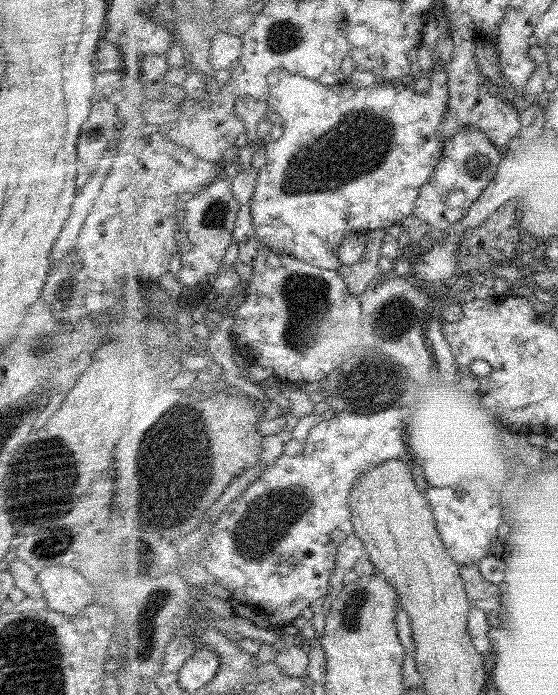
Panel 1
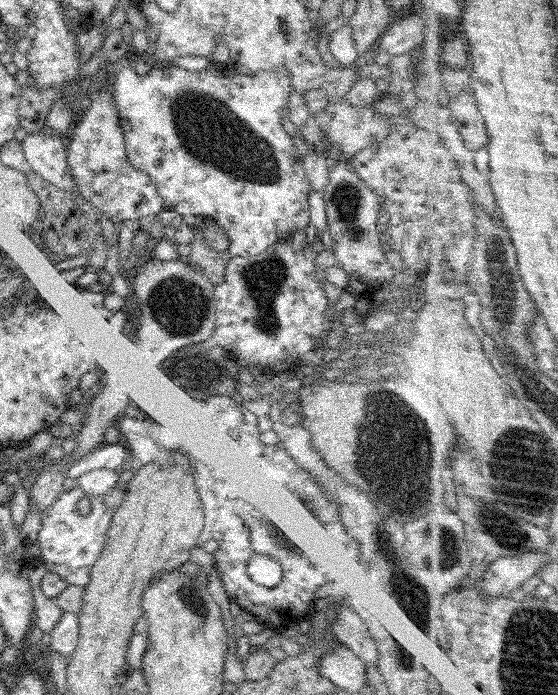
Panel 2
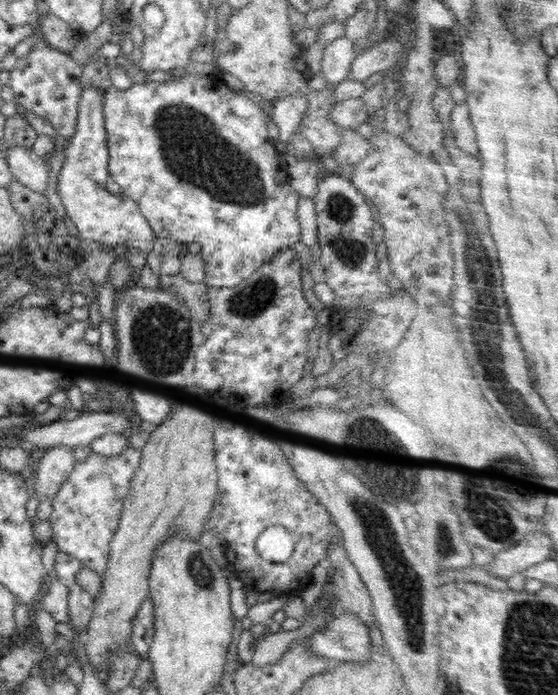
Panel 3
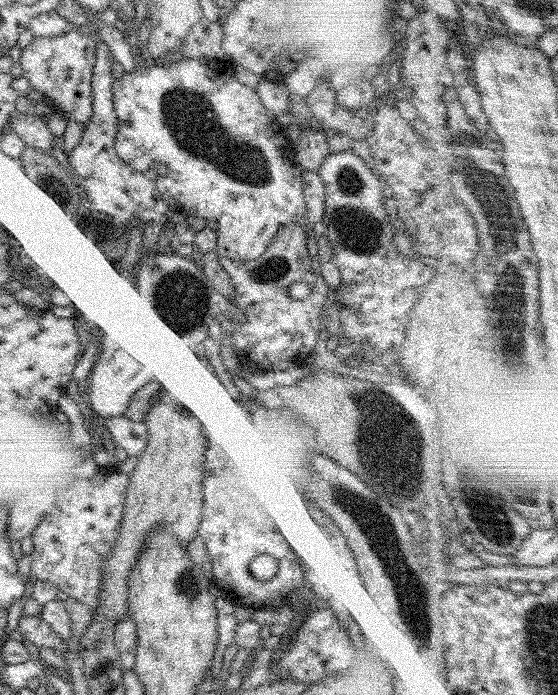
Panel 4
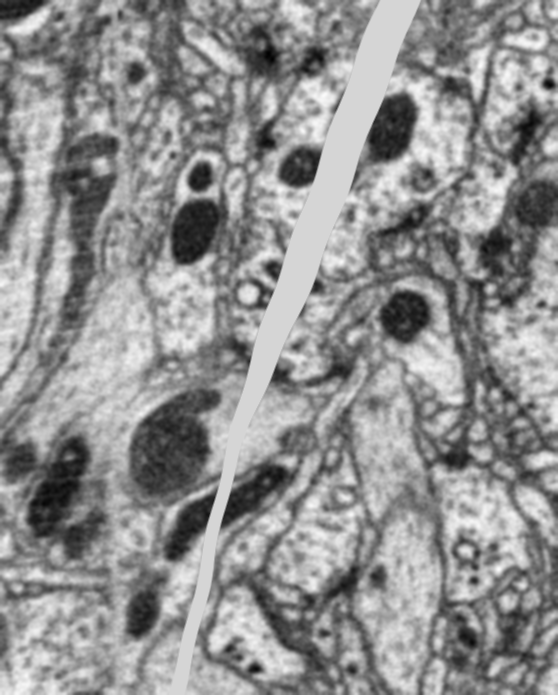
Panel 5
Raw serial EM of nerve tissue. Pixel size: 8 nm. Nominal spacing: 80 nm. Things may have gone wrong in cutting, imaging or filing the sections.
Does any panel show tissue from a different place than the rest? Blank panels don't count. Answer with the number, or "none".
none

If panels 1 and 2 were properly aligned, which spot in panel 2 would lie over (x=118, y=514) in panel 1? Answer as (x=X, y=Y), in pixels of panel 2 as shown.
(x=449, y=505)

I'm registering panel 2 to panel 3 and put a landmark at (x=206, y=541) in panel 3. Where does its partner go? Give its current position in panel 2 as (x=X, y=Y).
(x=196, y=563)

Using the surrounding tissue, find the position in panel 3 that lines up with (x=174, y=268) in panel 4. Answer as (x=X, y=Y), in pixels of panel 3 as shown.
(x=154, y=302)

